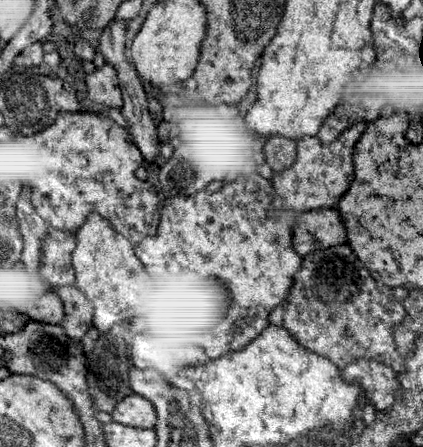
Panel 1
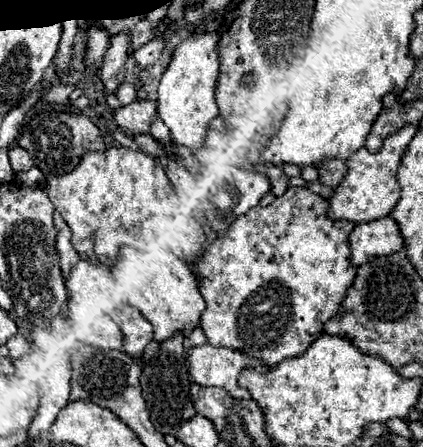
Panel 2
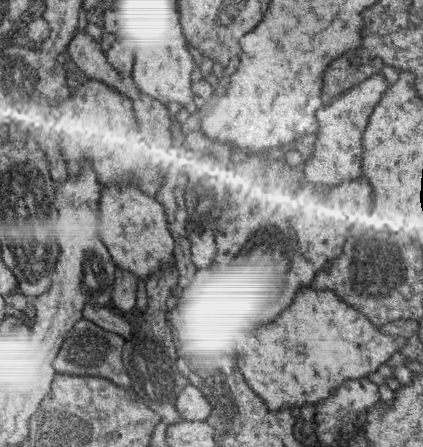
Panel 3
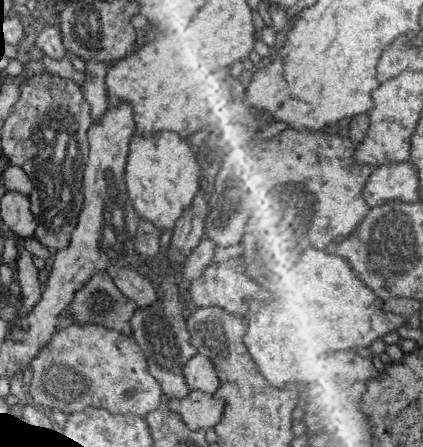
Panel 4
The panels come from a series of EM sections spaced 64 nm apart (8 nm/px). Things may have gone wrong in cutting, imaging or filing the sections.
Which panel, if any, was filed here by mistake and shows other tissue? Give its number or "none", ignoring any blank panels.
none

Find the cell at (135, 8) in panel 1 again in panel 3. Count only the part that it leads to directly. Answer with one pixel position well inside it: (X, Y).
(114, 20)

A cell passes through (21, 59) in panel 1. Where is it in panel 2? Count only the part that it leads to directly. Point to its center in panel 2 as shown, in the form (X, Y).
(58, 95)

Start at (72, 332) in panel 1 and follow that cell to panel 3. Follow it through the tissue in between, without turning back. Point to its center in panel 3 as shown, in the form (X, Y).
(124, 296)

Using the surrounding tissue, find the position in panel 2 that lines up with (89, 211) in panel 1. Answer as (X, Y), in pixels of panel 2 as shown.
(126, 255)

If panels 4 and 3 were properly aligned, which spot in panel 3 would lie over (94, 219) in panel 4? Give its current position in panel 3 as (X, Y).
(71, 265)

